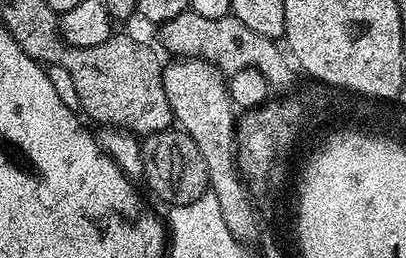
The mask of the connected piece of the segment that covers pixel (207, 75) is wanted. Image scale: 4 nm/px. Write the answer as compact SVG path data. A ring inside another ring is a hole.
M176 57L171 62L172 64L164 67L164 87L172 118L178 124L179 130L186 132L194 141L194 145L198 145L198 153L202 153L202 161L206 161L210 191L217 195L222 217L227 221L233 237L244 235L244 231L253 227L258 218L253 199L237 167L238 111L228 92L226 76L213 63L207 63L204 59Z

